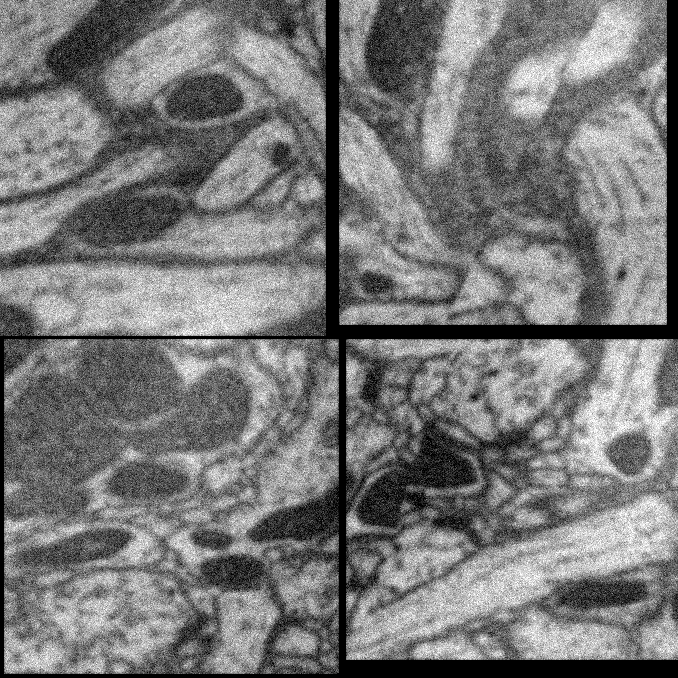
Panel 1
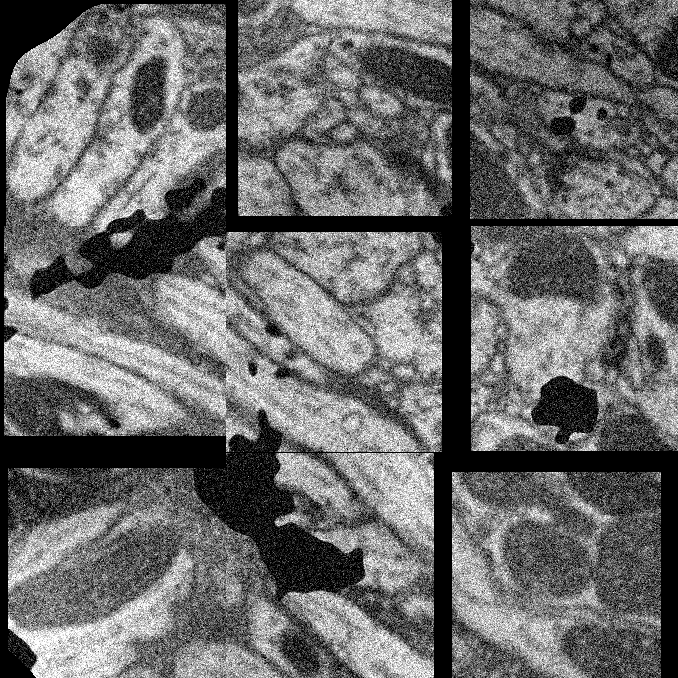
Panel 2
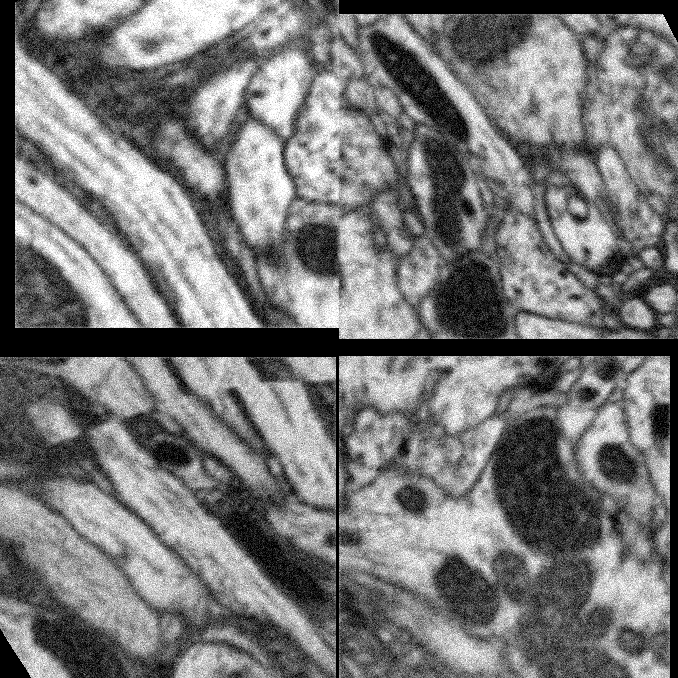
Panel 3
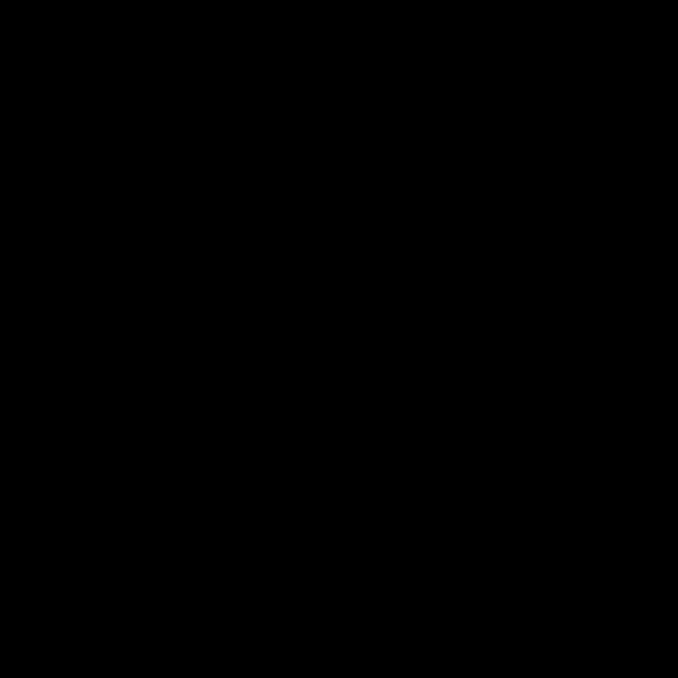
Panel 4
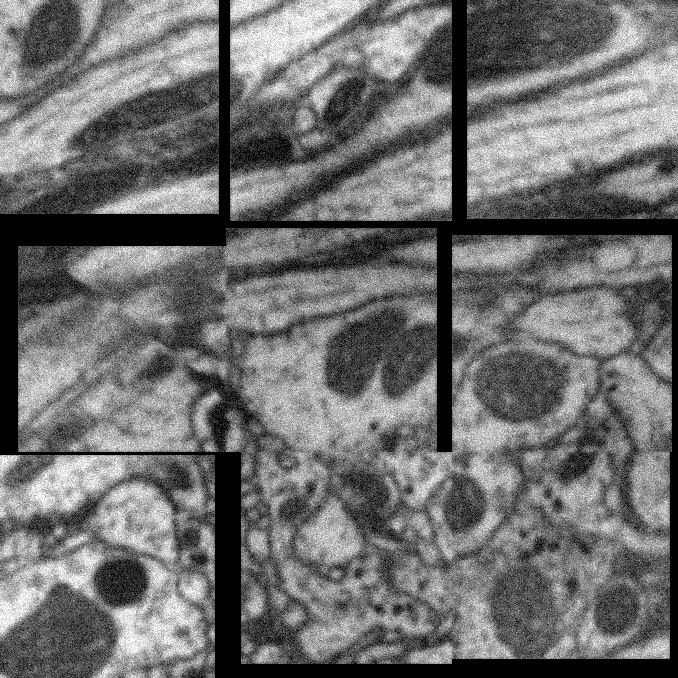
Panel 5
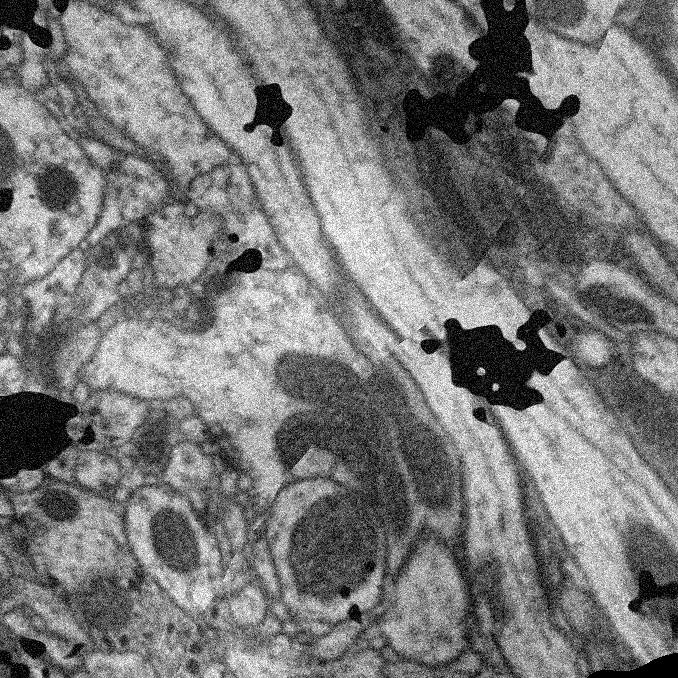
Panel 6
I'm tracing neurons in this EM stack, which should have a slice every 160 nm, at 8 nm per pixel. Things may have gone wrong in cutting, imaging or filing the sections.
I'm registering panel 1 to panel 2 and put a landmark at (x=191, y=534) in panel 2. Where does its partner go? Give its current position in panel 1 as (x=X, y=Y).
(x=373, y=85)

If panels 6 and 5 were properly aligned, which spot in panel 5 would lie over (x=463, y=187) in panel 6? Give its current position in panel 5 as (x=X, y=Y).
(x=196, y=147)

